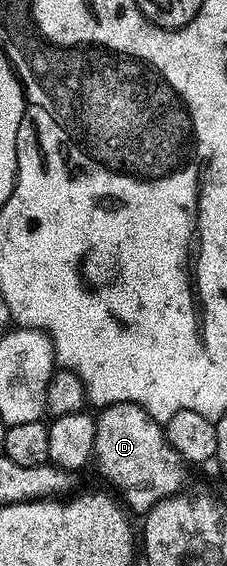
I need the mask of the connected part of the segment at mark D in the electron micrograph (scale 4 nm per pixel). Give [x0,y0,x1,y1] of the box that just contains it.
[94,403,188,513]

